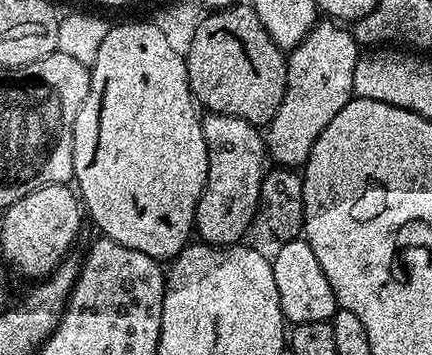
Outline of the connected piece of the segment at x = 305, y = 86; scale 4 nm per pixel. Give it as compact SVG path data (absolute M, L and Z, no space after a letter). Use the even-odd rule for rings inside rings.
M329 18L314 24L313 29L305 35L305 40L291 49L287 56L287 90L283 90L283 102L263 132L267 156L274 165L296 169L308 160L319 134L327 130L331 118L335 118L335 114L339 114L339 110L354 99L353 75L358 55L359 45L352 31Z

